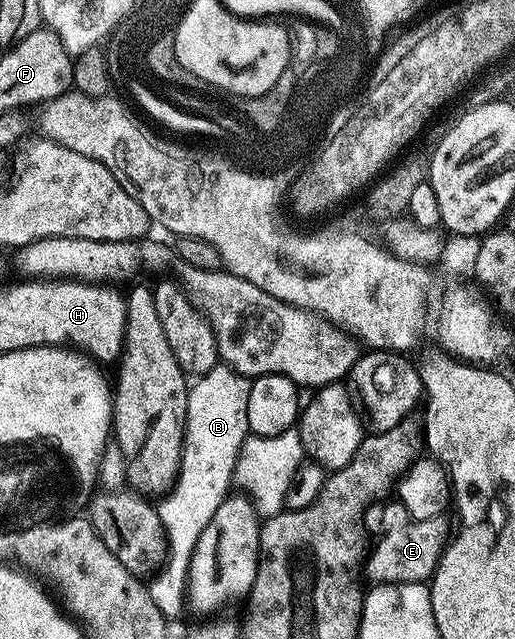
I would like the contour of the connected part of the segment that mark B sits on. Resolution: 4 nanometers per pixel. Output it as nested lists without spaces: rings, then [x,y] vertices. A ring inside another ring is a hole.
[[[218,363],[204,376],[200,376],[188,390],[187,417],[183,434],[182,464],[174,487],[159,501],[156,511],[162,521],[167,545],[173,547],[196,547],[201,533],[212,521],[213,513],[226,499],[232,486],[236,463],[243,442],[248,438],[248,401],[251,382],[246,376],[236,374],[228,365]]]

